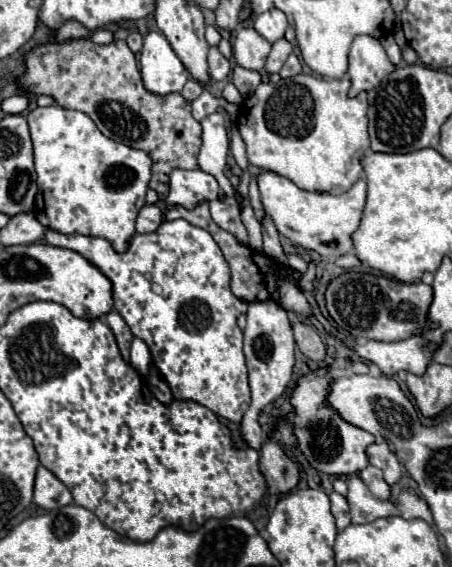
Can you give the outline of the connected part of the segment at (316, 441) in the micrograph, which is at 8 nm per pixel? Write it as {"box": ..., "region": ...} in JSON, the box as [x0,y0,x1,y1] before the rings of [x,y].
{"box":[291,369,375,475],"region":[[[319,369],[307,377],[301,377],[293,389],[293,395],[291,395],[291,403],[293,403],[293,409],[295,409],[295,435],[297,435],[297,441],[299,441],[299,451],[309,459],[309,463],[327,473],[327,475],[351,475],[351,473],[359,473],[363,471],[367,465],[369,465],[369,459],[367,459],[367,447],[375,441],[375,437],[359,427],[353,427],[349,423],[345,423],[331,407],[327,407],[325,403],[325,397],[327,397],[327,387],[329,387],[329,377],[327,377],[327,371],[325,369]]]}

